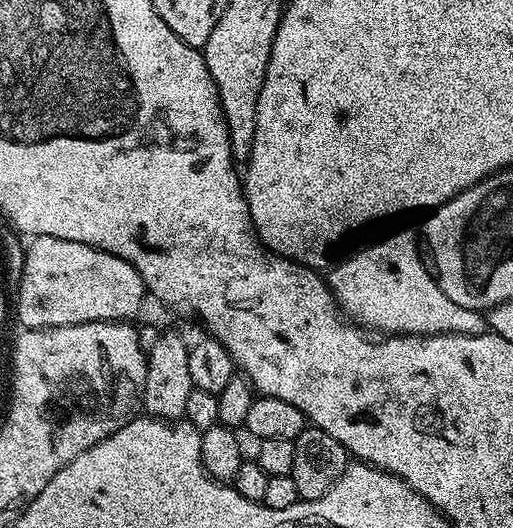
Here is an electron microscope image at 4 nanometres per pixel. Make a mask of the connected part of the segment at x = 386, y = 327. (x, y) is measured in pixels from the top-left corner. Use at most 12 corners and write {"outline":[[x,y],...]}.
{"outline":[[411,234],[325,278],[335,305],[383,336],[484,333],[445,296]]}

